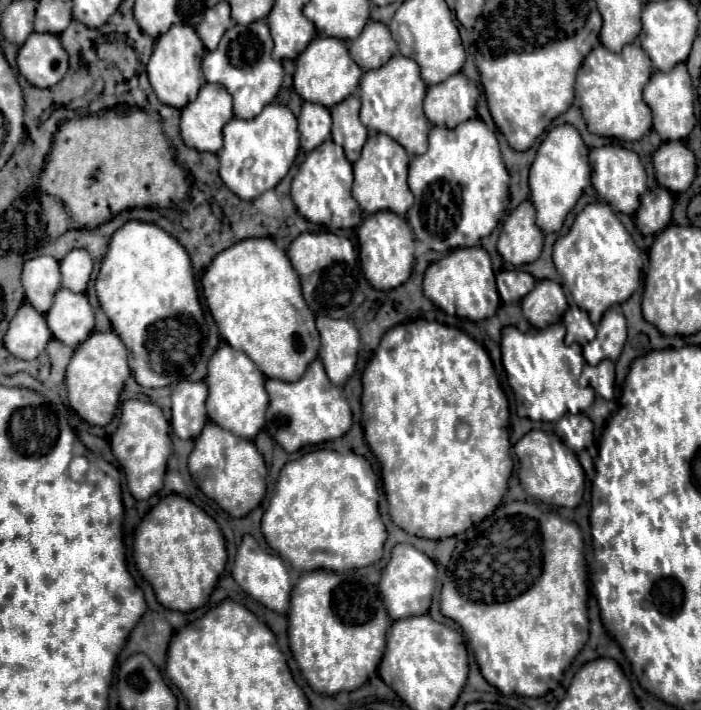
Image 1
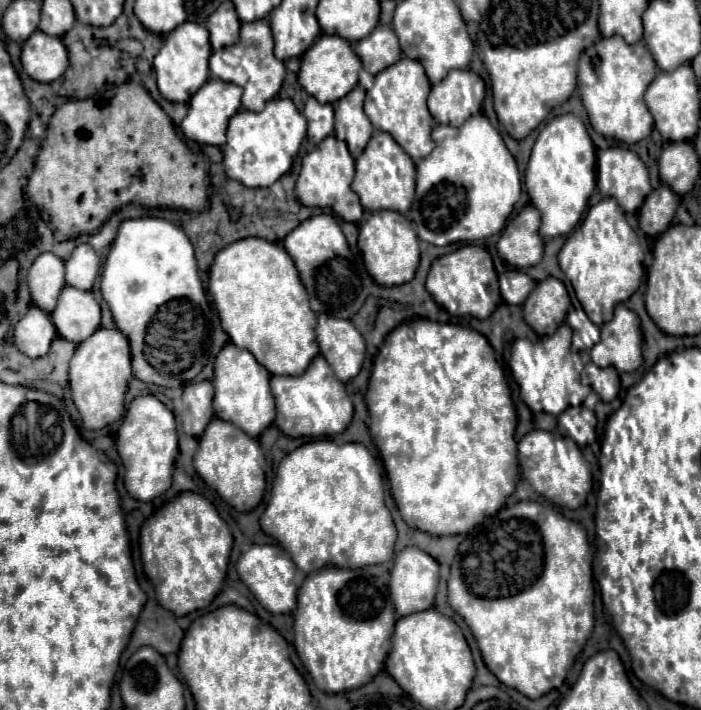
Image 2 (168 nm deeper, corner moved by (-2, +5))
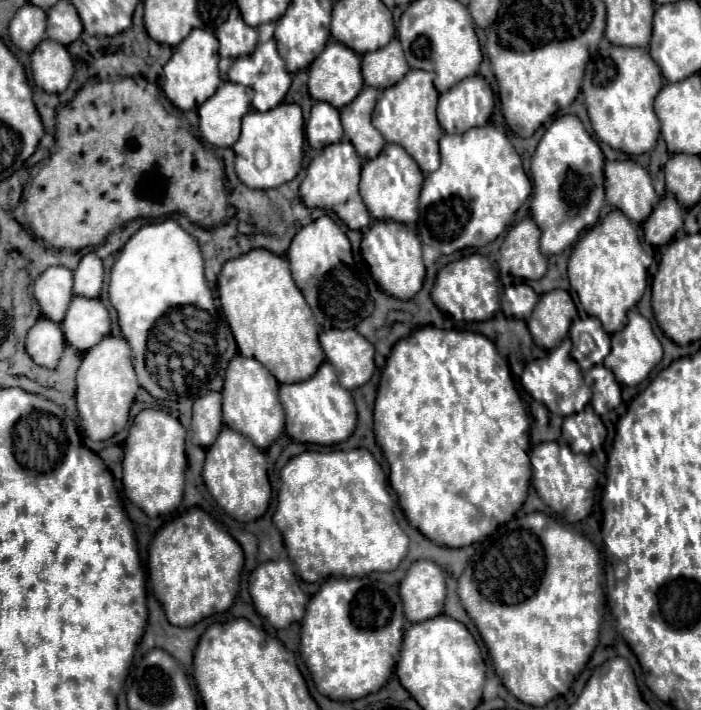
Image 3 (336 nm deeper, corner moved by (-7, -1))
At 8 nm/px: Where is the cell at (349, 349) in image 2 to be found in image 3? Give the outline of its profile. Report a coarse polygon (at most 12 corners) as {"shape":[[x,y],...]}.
{"shape":[[354,328],[320,332],[340,384],[374,374],[374,346]]}

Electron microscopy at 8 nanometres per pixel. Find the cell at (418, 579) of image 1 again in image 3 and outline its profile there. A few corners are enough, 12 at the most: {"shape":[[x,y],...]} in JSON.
{"shape":[[416,560],[400,582],[410,622],[442,614],[444,572]]}

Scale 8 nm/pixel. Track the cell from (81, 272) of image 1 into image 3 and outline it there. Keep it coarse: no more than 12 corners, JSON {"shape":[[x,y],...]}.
{"shape":[[88,252],[74,270],[74,294],[98,298],[102,260]]}

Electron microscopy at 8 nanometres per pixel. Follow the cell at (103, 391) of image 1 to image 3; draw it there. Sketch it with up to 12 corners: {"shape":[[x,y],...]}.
{"shape":[[106,336],[76,374],[92,440],[124,430],[138,390],[130,344]]}

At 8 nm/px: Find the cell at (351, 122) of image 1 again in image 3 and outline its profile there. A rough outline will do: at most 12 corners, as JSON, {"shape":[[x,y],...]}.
{"shape":[[364,86],[340,108],[344,136],[360,158],[376,158],[384,138],[372,126],[378,90]]}

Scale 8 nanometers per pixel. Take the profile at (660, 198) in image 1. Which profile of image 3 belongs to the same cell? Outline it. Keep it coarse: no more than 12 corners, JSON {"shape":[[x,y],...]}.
{"shape":[[666,194],[644,222],[644,240],[656,248],[682,228],[684,208]]}

